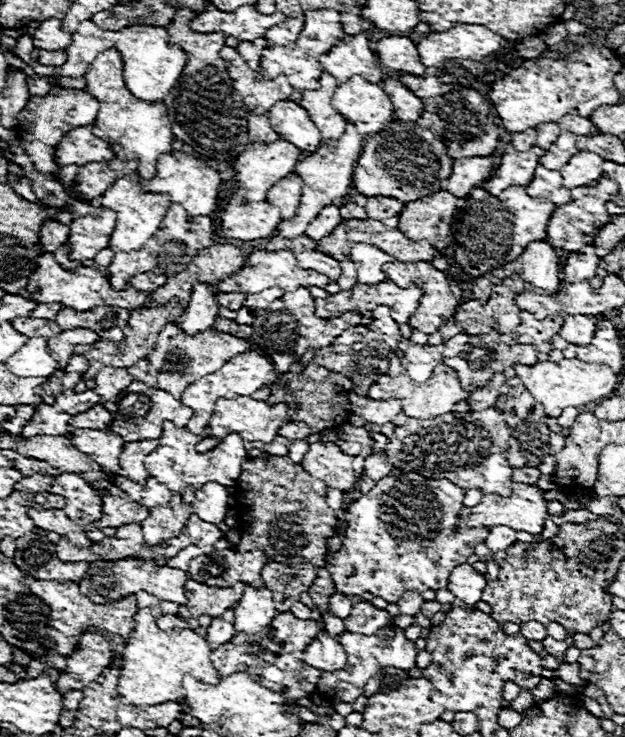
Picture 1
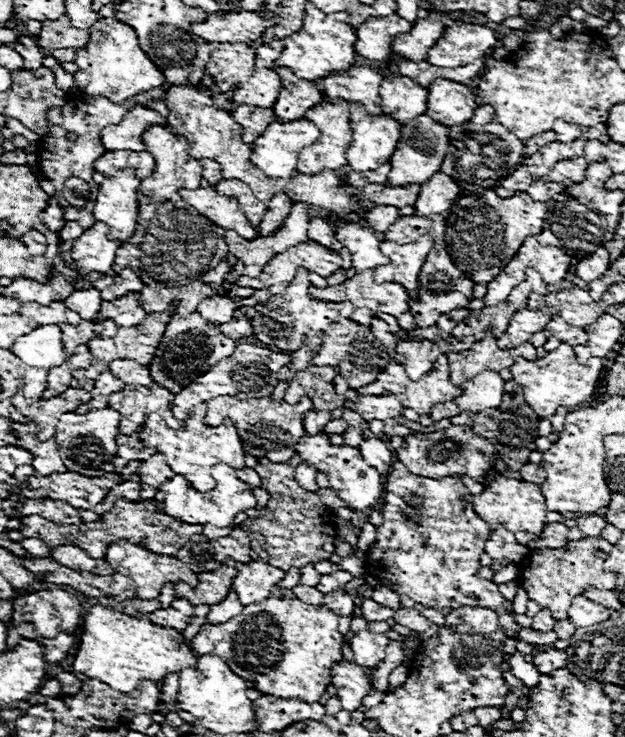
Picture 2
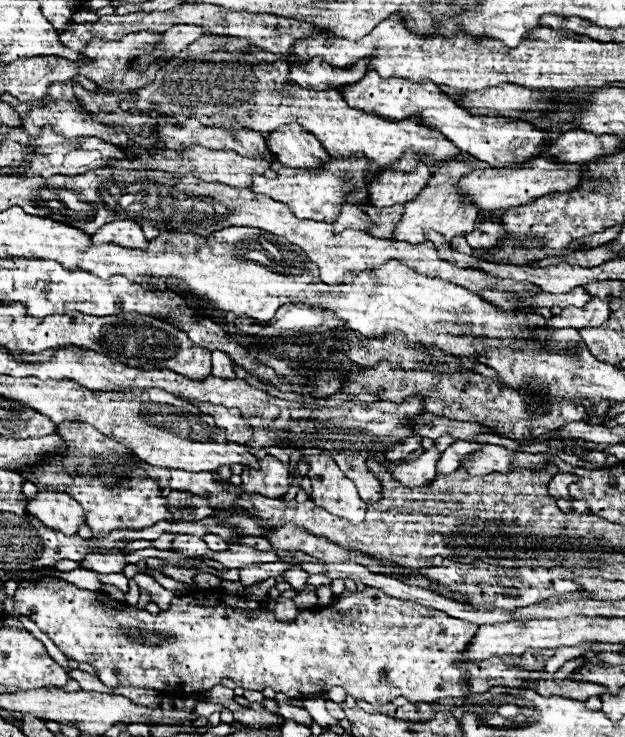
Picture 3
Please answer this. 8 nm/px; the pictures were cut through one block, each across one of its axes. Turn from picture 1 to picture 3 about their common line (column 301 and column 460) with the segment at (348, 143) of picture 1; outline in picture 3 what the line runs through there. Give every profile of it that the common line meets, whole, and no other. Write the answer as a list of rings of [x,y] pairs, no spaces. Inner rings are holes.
[[[458,160],[456,164],[442,164],[432,174],[428,188],[424,188],[424,192],[420,192],[420,196],[416,200],[412,200],[412,204],[404,204],[404,214],[392,232],[392,240],[408,242],[408,244],[424,244],[426,230],[434,230],[434,232],[442,234],[444,240],[452,242],[454,236],[464,236],[466,232],[472,232],[476,218],[478,218],[478,208],[472,206],[472,202],[468,202],[468,200],[464,202],[464,198],[460,196],[460,192],[456,188],[460,176],[466,176],[468,172],[472,172],[472,168],[474,168],[474,164],[470,164],[470,162],[464,164],[464,160]]]

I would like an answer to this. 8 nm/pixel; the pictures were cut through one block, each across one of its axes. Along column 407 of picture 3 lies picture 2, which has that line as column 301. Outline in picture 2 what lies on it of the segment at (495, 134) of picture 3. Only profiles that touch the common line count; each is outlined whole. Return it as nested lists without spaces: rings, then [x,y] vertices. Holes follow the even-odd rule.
[[[276,68],[276,74],[282,80],[280,96],[272,106],[276,122],[292,122],[304,118],[308,110],[322,102],[324,94],[316,88],[314,82],[302,80],[290,72],[290,68]]]

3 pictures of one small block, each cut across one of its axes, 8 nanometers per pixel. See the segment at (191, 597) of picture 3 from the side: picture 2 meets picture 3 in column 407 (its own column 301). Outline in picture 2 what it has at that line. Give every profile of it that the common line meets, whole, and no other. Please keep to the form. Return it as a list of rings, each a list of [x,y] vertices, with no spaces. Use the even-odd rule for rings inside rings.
[[[274,586],[268,600],[244,606],[242,614],[238,614],[234,620],[228,620],[226,624],[204,624],[192,638],[192,648],[196,656],[220,656],[228,664],[228,668],[248,684],[248,688],[278,698],[302,698],[316,702],[332,682],[332,664],[344,658],[344,636],[338,632],[338,620],[340,616],[334,616],[334,612],[330,612],[328,608],[304,604],[294,596],[292,590]]]

